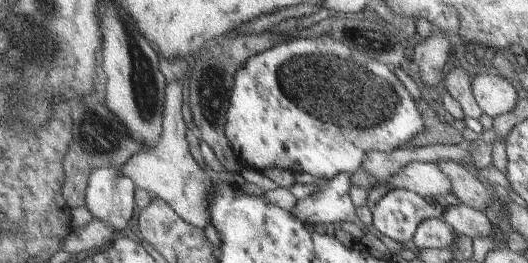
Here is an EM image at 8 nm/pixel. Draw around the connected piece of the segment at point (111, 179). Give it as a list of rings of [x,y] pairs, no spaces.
[[[113,166],[93,172],[86,200],[93,217],[110,223],[124,235],[135,217],[135,191],[137,184],[124,172],[124,167]]]

